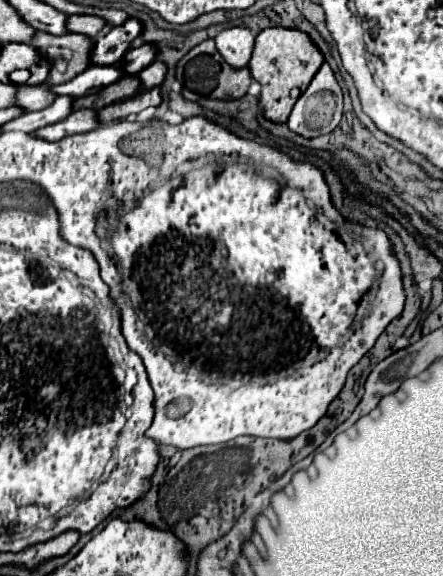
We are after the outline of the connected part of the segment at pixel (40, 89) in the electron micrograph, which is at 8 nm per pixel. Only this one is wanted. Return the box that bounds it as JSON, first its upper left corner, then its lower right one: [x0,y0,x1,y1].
[16,80,56,112]

